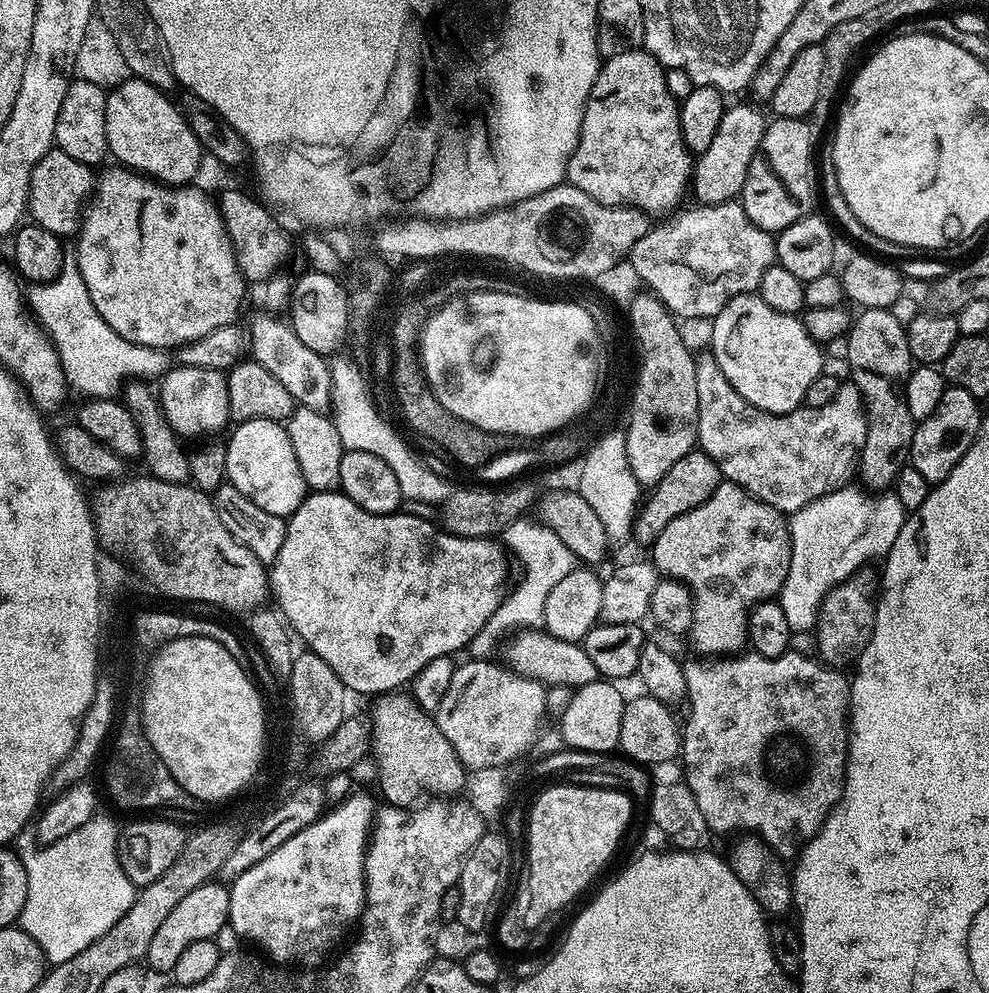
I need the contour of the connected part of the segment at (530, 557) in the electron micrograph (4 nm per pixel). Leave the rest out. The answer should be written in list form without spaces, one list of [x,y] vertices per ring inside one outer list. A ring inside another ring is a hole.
[[[528,519],[515,520],[513,524],[506,526],[506,530],[502,533],[503,547],[511,553],[514,560],[516,555],[516,560],[524,573],[521,574],[516,589],[514,584],[498,606],[498,610],[494,610],[486,626],[482,626],[479,634],[472,639],[470,652],[473,657],[491,657],[492,647],[499,642],[500,635],[507,628],[528,628],[531,624],[539,625],[544,619],[546,598],[550,598],[550,590],[554,590],[554,586],[558,586],[558,582],[562,582],[562,578],[566,578],[566,574],[570,574],[573,568],[577,567],[576,555],[566,546],[566,542],[562,542],[562,538],[558,538],[558,534],[547,523],[539,519],[536,519],[537,521]]]

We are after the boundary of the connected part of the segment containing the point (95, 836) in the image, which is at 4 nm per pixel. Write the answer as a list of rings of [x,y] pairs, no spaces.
[[[94,815],[84,826],[71,831],[66,838],[59,838],[56,842],[41,844],[38,850],[25,853],[20,859],[22,866],[28,864],[26,870],[26,906],[22,906],[18,926],[40,948],[45,961],[55,966],[74,958],[74,954],[82,954],[90,942],[102,938],[126,910],[136,901],[137,885],[126,878],[116,853],[116,843],[120,837],[118,824],[108,816]]]

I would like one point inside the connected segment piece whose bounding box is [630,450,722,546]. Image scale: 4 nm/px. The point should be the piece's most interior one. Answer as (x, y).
(688, 483)

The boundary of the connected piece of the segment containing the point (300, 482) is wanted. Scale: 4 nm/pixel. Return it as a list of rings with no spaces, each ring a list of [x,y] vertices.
[[[266,418],[242,420],[235,427],[231,429],[232,437],[226,440],[227,483],[242,490],[254,506],[262,506],[269,514],[291,516],[310,489],[302,478],[302,470],[298,470],[298,458],[294,458],[287,427],[281,421]]]

